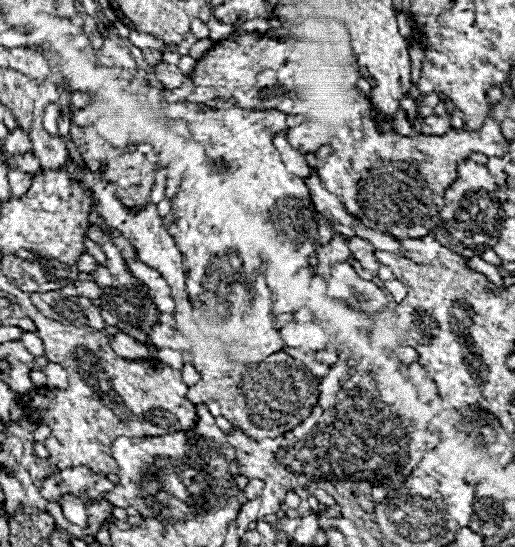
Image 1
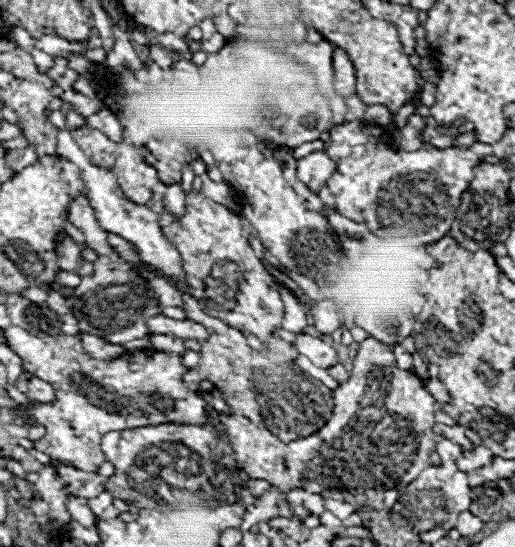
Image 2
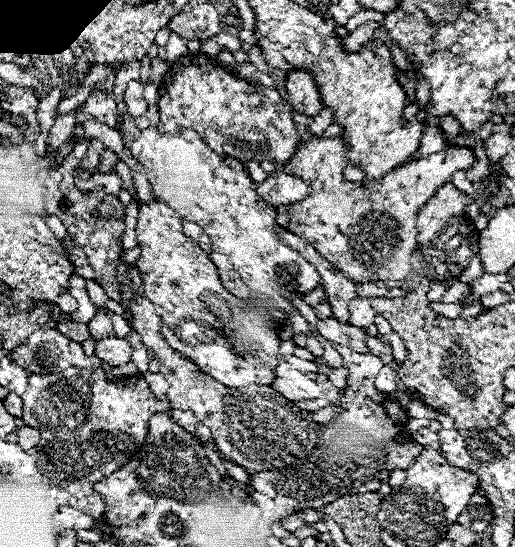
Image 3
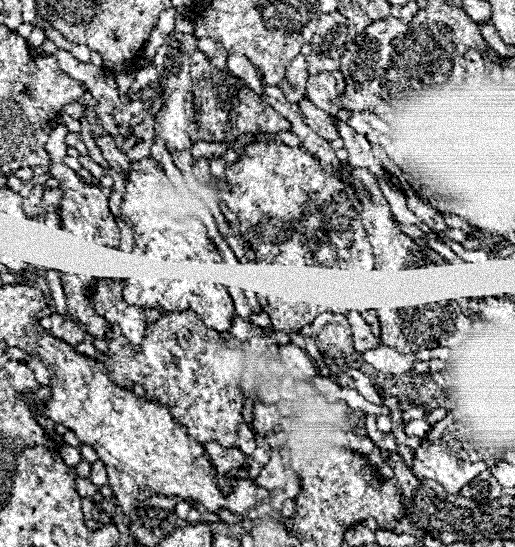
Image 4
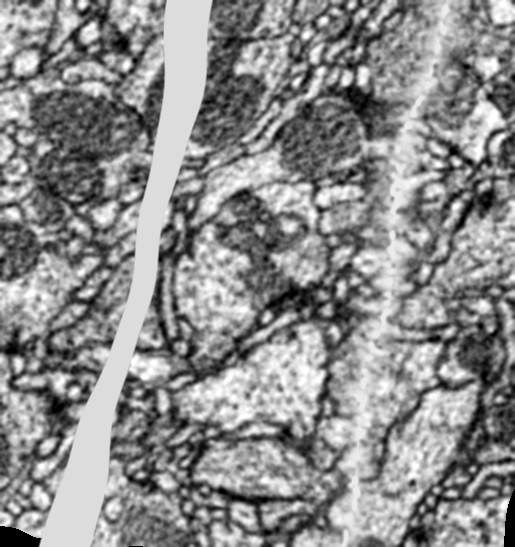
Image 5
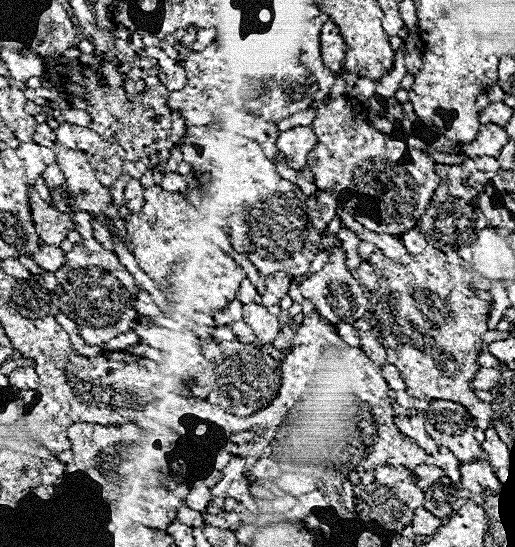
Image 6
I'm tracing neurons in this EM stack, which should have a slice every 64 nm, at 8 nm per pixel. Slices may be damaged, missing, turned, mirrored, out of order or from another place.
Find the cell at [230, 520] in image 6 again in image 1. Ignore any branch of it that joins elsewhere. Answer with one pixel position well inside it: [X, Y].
[250, 541]

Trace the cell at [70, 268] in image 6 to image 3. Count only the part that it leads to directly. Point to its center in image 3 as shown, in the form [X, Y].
[101, 327]

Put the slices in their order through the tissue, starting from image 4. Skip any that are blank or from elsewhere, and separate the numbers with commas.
4, 5, 3, 1, 2, 6

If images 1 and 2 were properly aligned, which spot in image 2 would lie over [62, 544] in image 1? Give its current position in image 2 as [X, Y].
[61, 539]

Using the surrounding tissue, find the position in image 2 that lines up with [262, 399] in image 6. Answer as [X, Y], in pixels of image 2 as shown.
[307, 423]

